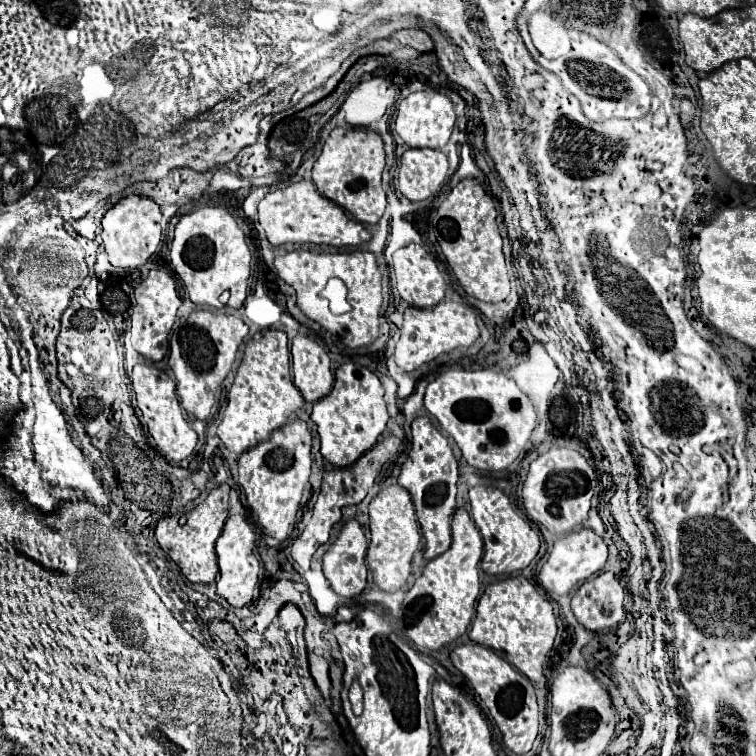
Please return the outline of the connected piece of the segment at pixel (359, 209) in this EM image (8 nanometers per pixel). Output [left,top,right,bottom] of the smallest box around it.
[313,127,385,223]

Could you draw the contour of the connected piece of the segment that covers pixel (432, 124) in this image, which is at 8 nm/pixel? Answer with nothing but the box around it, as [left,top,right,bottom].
[395,89,457,149]

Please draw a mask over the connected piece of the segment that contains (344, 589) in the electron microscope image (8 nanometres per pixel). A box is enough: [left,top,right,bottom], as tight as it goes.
[323,519,367,597]

